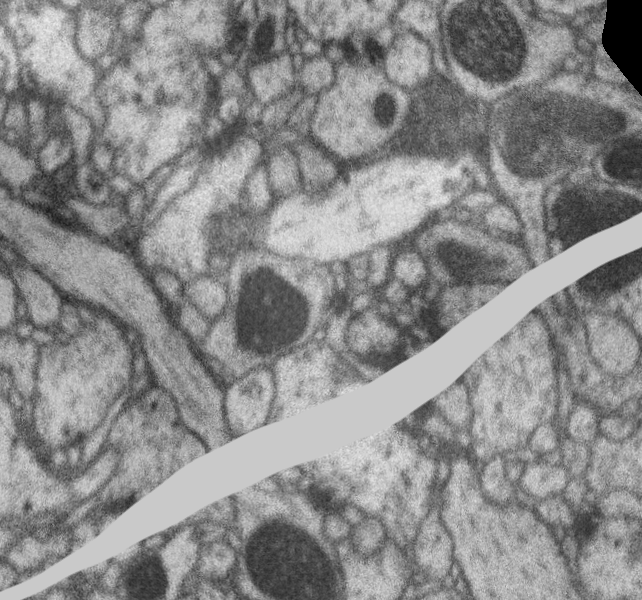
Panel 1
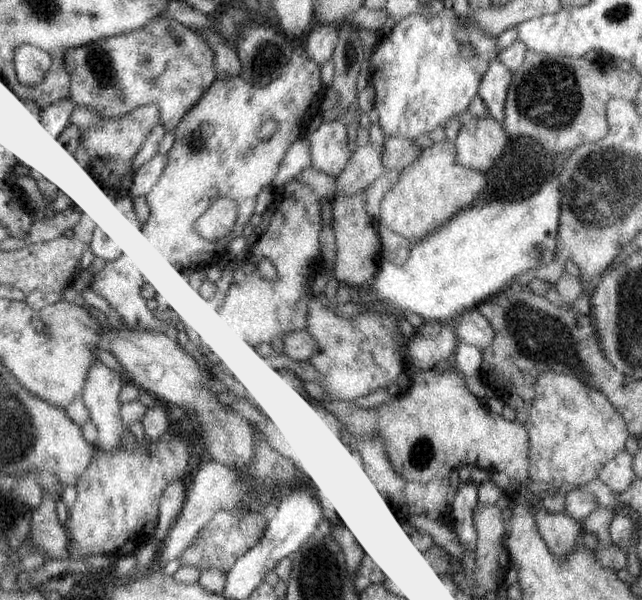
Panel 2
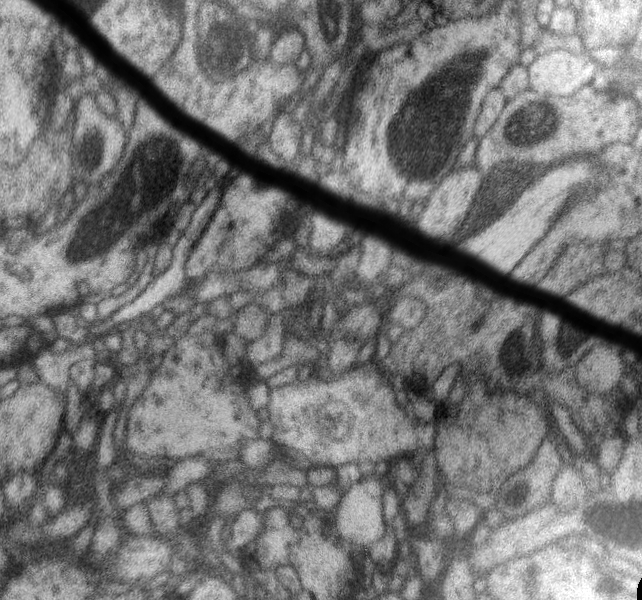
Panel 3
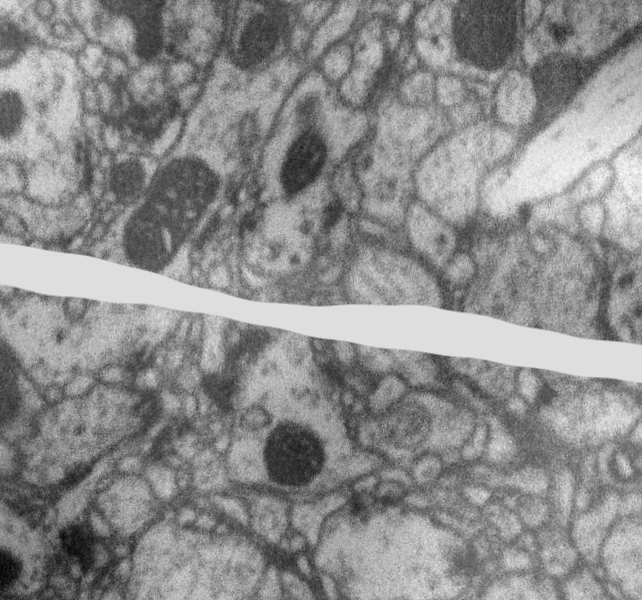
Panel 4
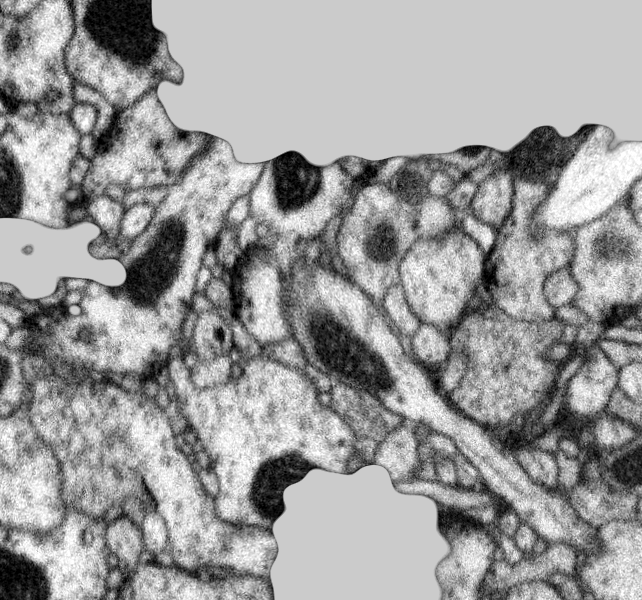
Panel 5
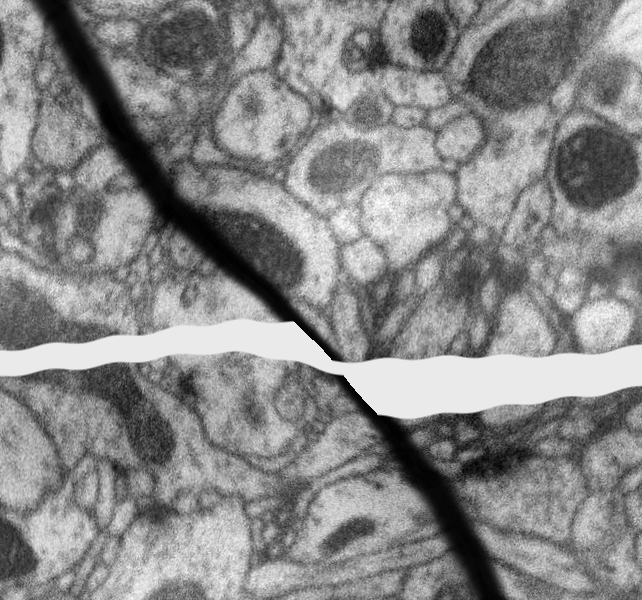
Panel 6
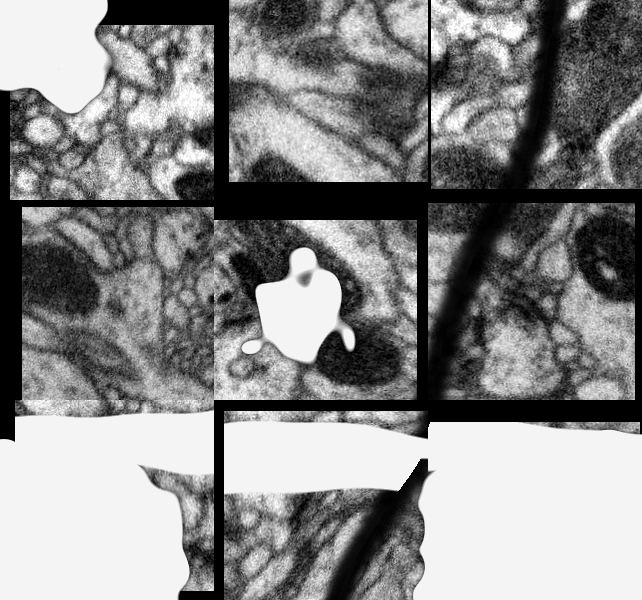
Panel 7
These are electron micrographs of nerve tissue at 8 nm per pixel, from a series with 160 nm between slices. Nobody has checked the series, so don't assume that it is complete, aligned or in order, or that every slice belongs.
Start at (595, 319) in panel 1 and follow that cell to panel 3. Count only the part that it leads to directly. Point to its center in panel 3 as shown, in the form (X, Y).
(598, 369)

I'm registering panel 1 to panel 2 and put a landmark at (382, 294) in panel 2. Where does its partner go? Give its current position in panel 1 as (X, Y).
(319, 229)

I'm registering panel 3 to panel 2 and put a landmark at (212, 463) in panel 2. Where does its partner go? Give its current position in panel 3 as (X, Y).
(136, 400)

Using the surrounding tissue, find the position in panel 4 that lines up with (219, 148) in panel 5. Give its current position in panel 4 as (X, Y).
(229, 109)

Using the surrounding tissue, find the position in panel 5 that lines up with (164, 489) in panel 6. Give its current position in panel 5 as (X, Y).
(186, 550)

